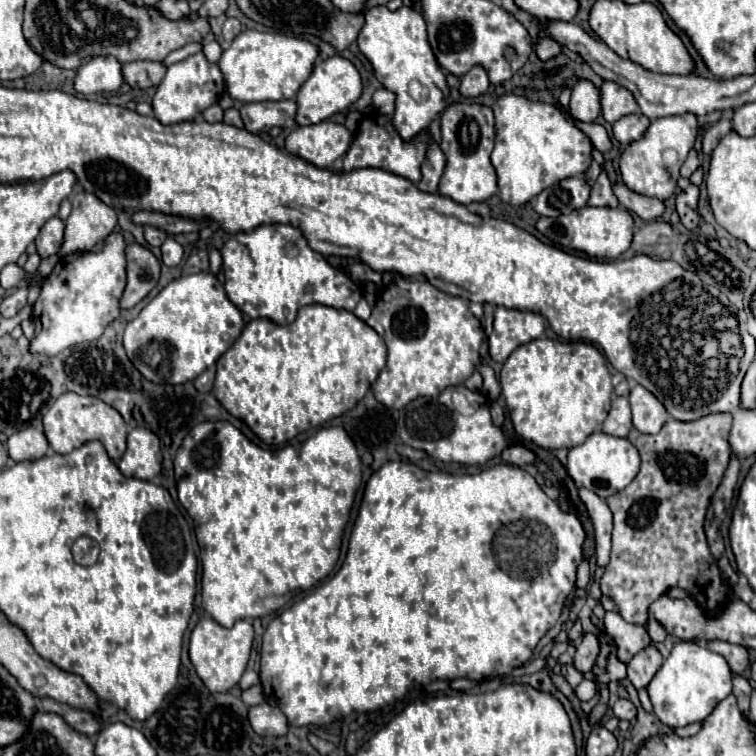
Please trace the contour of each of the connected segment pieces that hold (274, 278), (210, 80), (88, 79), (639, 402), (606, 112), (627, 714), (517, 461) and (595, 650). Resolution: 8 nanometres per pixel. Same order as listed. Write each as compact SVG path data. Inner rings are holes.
M261 225L251 233L237 233L223 245L221 257L225 293L251 319L265 317L277 325L289 325L305 305L321 303L353 311L361 299L359 285L315 253L301 231L291 225Z
M203 53L189 55L185 61L175 63L167 69L167 73L165 73L163 81L159 83L159 87L153 95L153 101L151 101L153 115L155 115L155 119L159 119L165 125L189 121L189 119L197 117L205 107L215 103L219 99L219 95L223 93L223 89L225 89L225 85L223 85L221 69L215 63L209 63Z
M93 57L81 65L75 75L75 91L83 95L117 91L121 83L121 63L115 57Z
M635 385L631 389L629 403L633 411L633 425L641 433L659 433L663 423L669 419L665 407L641 385Z
M603 81L603 85L599 87L599 97L603 107L603 117L607 123L615 123L623 115L639 111L635 97L625 87L613 81Z
M617 699L615 705L613 705L613 713L615 713L617 719L631 721L631 719L635 719L637 711L635 711L635 705L629 699Z
M511 445L511 447L507 447L507 449L501 453L501 459L507 461L507 463L511 463L511 465L523 467L523 465L533 463L535 455L533 455L529 449L525 449L523 445Z
M585 633L583 635L583 641L579 643L577 651L575 651L575 657L573 657L573 667L581 673L587 673L593 669L595 665L595 659L599 655L599 641L593 633Z

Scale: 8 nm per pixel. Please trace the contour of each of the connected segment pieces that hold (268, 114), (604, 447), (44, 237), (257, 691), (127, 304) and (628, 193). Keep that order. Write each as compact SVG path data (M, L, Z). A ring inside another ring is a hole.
M259 101L259 103L245 103L241 105L241 119L245 129L251 133L265 133L271 127L291 127L295 117L295 101Z
M601 431L589 435L585 443L569 449L569 455L567 455L567 471L571 479L577 485L597 493L601 499L625 489L639 473L639 465L641 465L639 453L627 439L605 435Z
M51 217L39 231L37 239L35 239L35 245L37 245L37 253L41 259L47 259L51 255L55 255L61 247L61 241L63 241L63 229L65 229L65 223L59 219L59 217Z
M255 685L255 687L247 689L247 691L243 691L241 699L243 699L243 703L249 705L249 707L253 707L253 705L261 705L261 703L265 701L265 699L263 699L263 689L261 689L261 685Z
M131 243L125 249L127 253L127 287L119 301L121 309L135 307L159 281L159 261L143 245Z
M613 183L613 193L617 195L619 205L623 205L625 209L629 209L631 213L639 215L639 217L645 219L645 221L659 219L661 213L663 213L663 209L665 209L659 199L633 193L629 187L625 187L625 185L621 185L621 183Z

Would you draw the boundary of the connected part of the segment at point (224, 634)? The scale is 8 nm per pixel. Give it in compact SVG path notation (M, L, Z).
M203 617L197 623L197 627L193 629L191 639L189 639L189 657L191 657L191 663L197 671L197 675L201 677L201 681L205 681L205 687L211 693L229 691L239 683L239 679L249 663L253 635L255 635L253 625L249 621L237 621L231 629L221 627L211 617Z

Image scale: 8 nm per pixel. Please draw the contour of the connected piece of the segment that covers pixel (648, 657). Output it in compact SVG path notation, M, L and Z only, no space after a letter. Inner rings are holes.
M649 645L647 649L639 651L629 663L627 663L627 679L633 683L633 687L639 691L639 689L645 689L649 685L649 681L655 677L655 673L659 671L663 663L663 657L661 653Z

